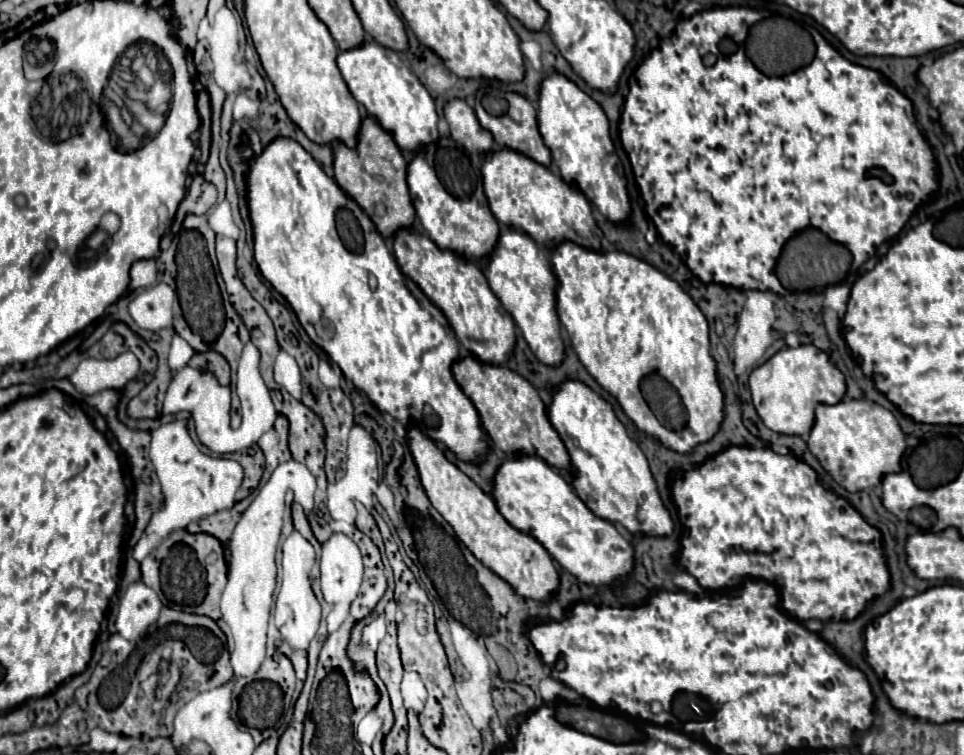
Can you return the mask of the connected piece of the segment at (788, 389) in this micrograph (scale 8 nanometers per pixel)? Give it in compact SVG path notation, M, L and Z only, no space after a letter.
M786 346L750 374L752 404L764 426L780 434L804 436L814 424L814 408L818 404L840 402L844 392L846 382L842 372L816 346Z

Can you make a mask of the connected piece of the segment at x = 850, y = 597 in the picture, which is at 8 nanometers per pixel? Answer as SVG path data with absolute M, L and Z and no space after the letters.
M728 446L722 452L710 456L708 460L704 460L702 464L698 464L696 468L688 470L688 472L678 472L676 476L672 476L672 500L674 504L680 508L680 518L686 518L686 528L688 528L688 538L680 540L680 552L678 552L678 564L692 574L698 584L706 590L724 590L724 588L732 588L748 578L756 578L756 580L766 580L768 584L776 586L780 596L784 598L784 610L796 618L796 620L854 620L862 608L874 598L884 594L890 588L890 576L888 576L888 568L886 568L886 560L882 556L882 536L876 528L868 526L866 520L838 494L828 492L820 486L820 482L816 480L816 472L804 464L802 460L794 458L794 456L782 456L776 454L770 448L754 448L754 446Z

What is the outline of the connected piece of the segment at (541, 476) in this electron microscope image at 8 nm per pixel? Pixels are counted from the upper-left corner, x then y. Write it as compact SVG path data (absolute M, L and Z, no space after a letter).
M518 454L502 462L494 474L492 498L500 514L518 530L534 536L550 556L580 582L616 584L632 568L632 544L610 524L596 516L572 492L568 480L538 456Z

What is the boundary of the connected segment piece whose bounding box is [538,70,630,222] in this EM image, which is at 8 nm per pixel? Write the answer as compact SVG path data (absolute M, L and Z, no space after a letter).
M554 70L540 82L538 126L546 146L552 152L552 162L560 168L564 180L578 184L584 196L592 198L592 202L608 220L626 220L630 212L626 178L608 134L608 118L600 104L582 92L564 74Z

